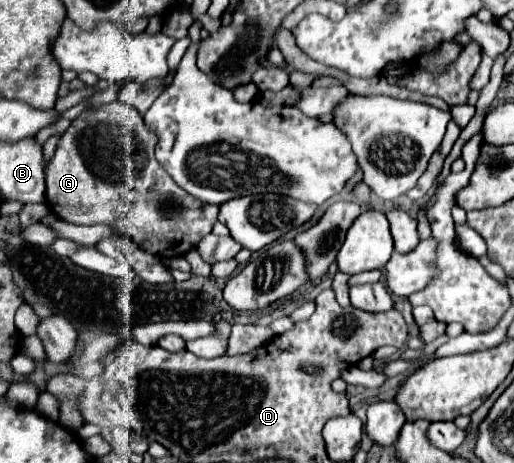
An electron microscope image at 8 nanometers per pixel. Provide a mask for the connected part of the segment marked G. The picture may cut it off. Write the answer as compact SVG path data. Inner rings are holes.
M108 103L80 113L60 137L56 153L46 167L46 203L54 215L74 225L112 225L122 237L144 235L150 241L160 239L172 243L162 257L184 255L198 245L198 241L212 231L218 219L218 205L204 203L184 189L180 189L154 157L156 137L150 133L140 113L126 103Z

